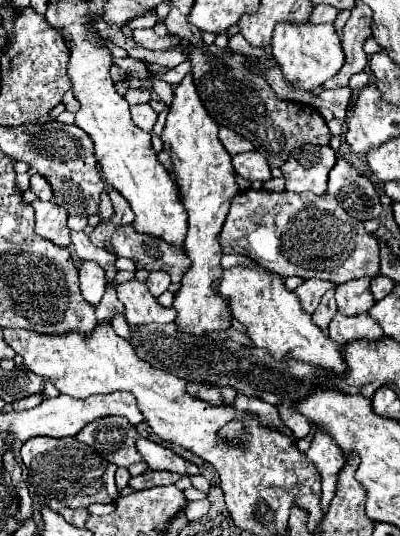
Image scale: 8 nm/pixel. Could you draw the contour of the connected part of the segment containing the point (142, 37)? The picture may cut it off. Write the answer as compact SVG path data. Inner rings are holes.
M133 30L131 40L137 46L147 48L147 50L167 50L167 48L173 48L179 44L177 38L171 38L169 34L165 38L159 38L153 30Z

